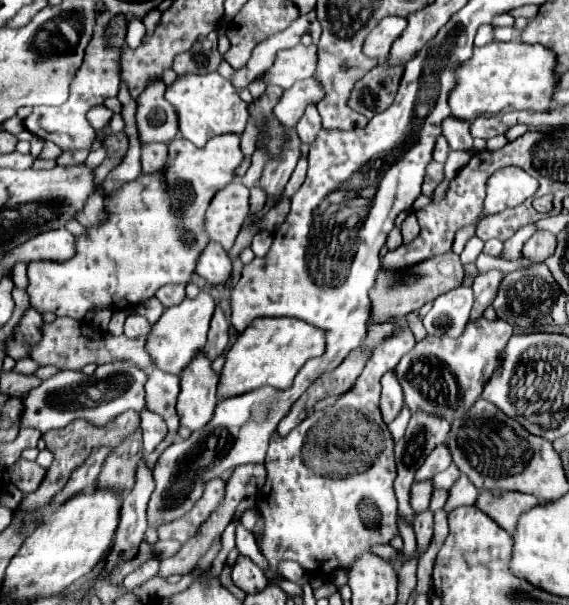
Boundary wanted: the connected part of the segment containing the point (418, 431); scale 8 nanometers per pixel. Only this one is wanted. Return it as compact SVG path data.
M413 414L409 420L409 426L405 430L405 436L395 444L395 460L397 460L397 480L395 480L395 494L397 494L397 502L399 502L399 516L405 520L413 520L415 512L409 504L409 496L411 496L411 486L415 482L415 472L417 466L421 466L421 462L429 456L429 452L439 446L441 442L445 442L447 434L451 430L451 424L445 422L443 418L433 418L431 414Z

